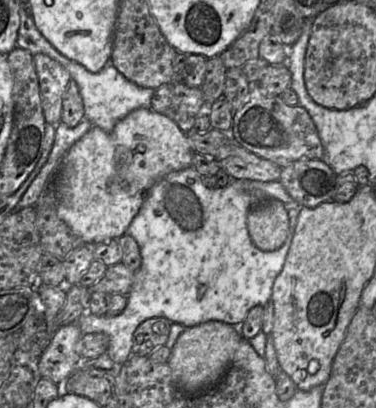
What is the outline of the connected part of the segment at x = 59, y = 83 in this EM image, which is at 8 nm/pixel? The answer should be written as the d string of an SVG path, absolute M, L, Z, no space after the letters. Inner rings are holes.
M35 54L33 60L45 121L56 126L61 122L62 101L71 80L70 74L59 62L45 54Z

